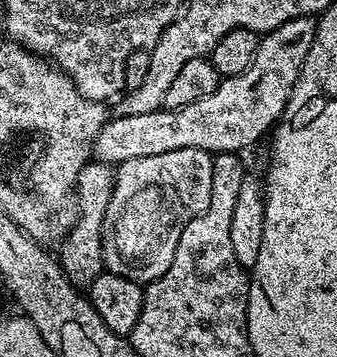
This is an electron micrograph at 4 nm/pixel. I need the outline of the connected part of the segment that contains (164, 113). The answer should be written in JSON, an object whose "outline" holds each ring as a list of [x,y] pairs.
{"outline":[[[300,16],[299,18],[291,18],[287,22],[283,22],[283,26],[279,26],[275,30],[271,30],[270,32],[264,33],[260,37],[257,53],[255,54],[255,58],[251,62],[251,66],[247,66],[247,70],[243,70],[243,74],[239,74],[238,76],[226,76],[222,79],[221,84],[215,89],[211,90],[211,94],[205,95],[203,98],[199,98],[199,102],[191,102],[187,106],[183,106],[182,108],[160,108],[157,112],[152,112],[151,114],[131,114],[130,116],[122,116],[120,114],[114,115],[113,117],[106,119],[105,124],[99,130],[99,134],[97,135],[97,139],[95,141],[95,156],[96,159],[102,160],[105,164],[118,165],[123,162],[127,162],[131,158],[147,158],[151,154],[165,154],[170,152],[171,150],[183,150],[184,148],[198,148],[199,150],[203,150],[204,152],[210,154],[216,154],[219,152],[236,152],[238,154],[244,153],[244,148],[249,148],[253,143],[256,142],[257,139],[260,138],[261,135],[268,133],[270,129],[276,125],[277,121],[280,120],[281,115],[283,114],[283,110],[287,106],[287,102],[291,98],[291,90],[295,86],[295,82],[299,78],[299,74],[301,73],[301,67],[303,66],[303,62],[307,58],[307,50],[311,50],[311,46],[313,45],[313,39],[315,38],[315,34],[317,33],[317,21],[318,17],[314,16]]]}

